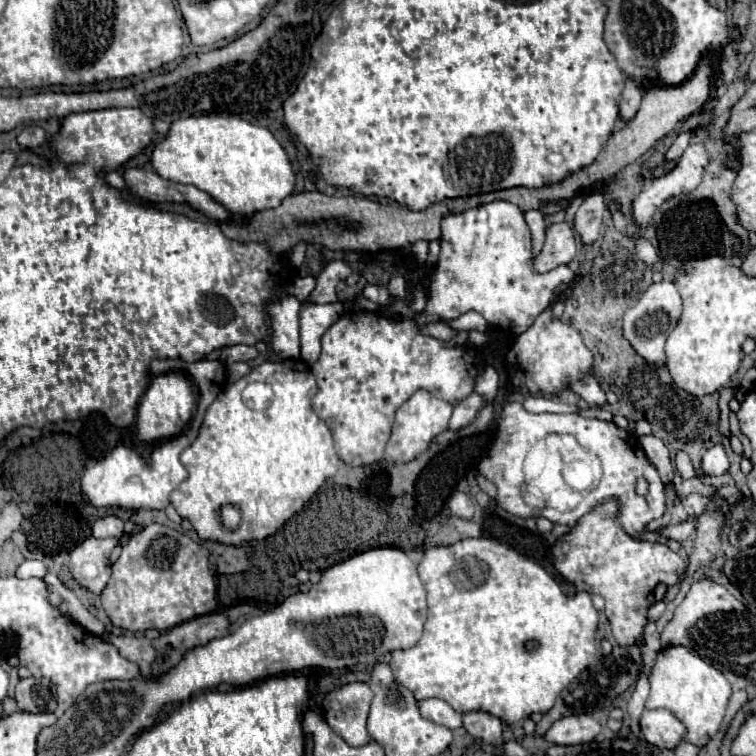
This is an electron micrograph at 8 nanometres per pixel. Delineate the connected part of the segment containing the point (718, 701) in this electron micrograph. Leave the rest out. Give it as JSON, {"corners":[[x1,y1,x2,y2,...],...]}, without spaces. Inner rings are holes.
{"corners":[[665,647,657,653,653,671,649,675,649,685,651,691,645,707,669,709,685,725,685,741,705,747,717,735,731,697,731,685,711,663,705,663,687,647]]}

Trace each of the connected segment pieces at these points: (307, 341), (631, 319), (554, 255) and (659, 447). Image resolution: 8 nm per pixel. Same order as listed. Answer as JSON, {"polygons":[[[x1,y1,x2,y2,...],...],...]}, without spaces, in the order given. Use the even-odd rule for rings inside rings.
{"polygons":[[[303,303,299,309,299,335,301,335,301,359,313,365,321,353,321,337,343,315,341,303]],[[671,281,651,283,649,289,637,301,637,305,633,305,631,309,625,311,623,337,631,343,631,347,637,351,637,355,647,359,647,363,651,363,655,367,663,367,665,365,665,351,663,351,665,341,667,341,669,333,675,329,675,325,681,317,681,309,683,309,681,295]],[[553,223,545,229,545,245,541,253,533,261,535,273,547,273,559,265,567,265,573,261,577,253,575,231,567,223]],[[643,435,643,437,639,437,639,443,641,443,649,463,659,471,663,483,669,483,673,479,673,465,671,465,669,451,663,445,663,441,655,439,653,435]]]}

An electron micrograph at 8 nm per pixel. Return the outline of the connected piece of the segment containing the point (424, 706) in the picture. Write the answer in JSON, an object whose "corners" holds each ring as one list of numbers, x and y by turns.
{"corners":[[425,699,425,701,419,701,419,711,425,719,433,721,433,723,439,723,447,729,459,729,463,725,463,715,453,711,445,701,441,699]]}

